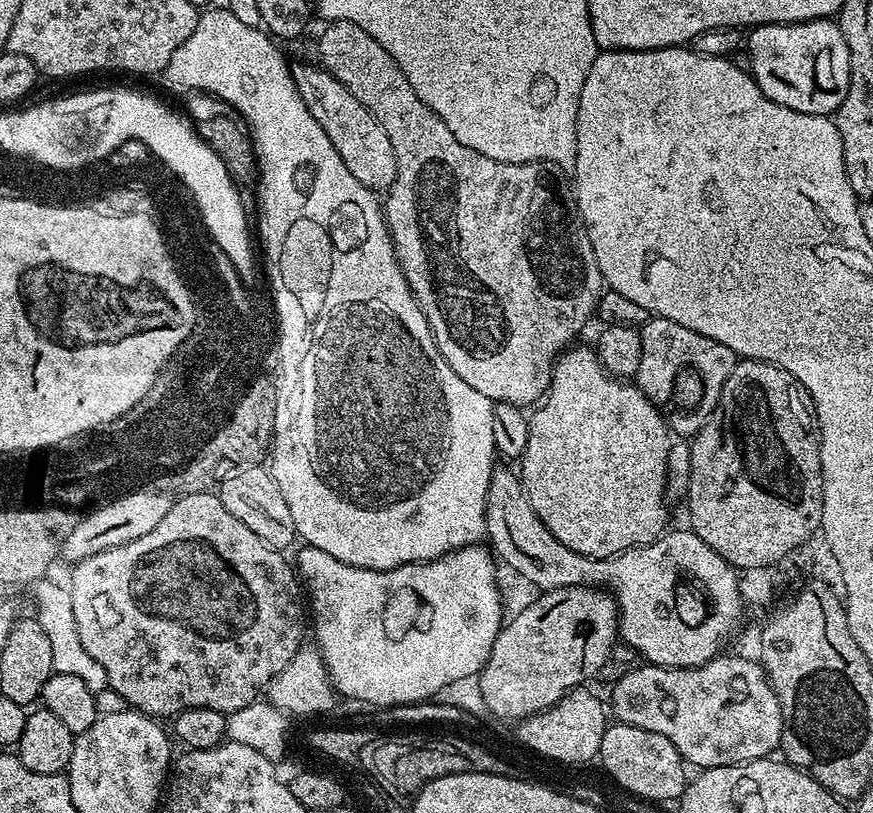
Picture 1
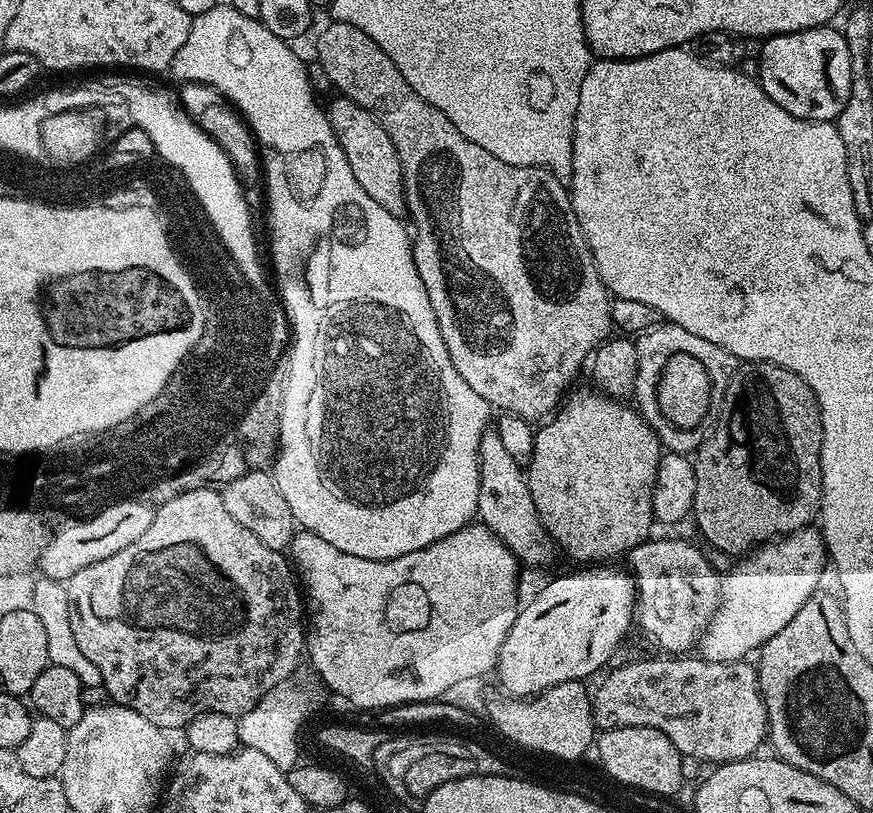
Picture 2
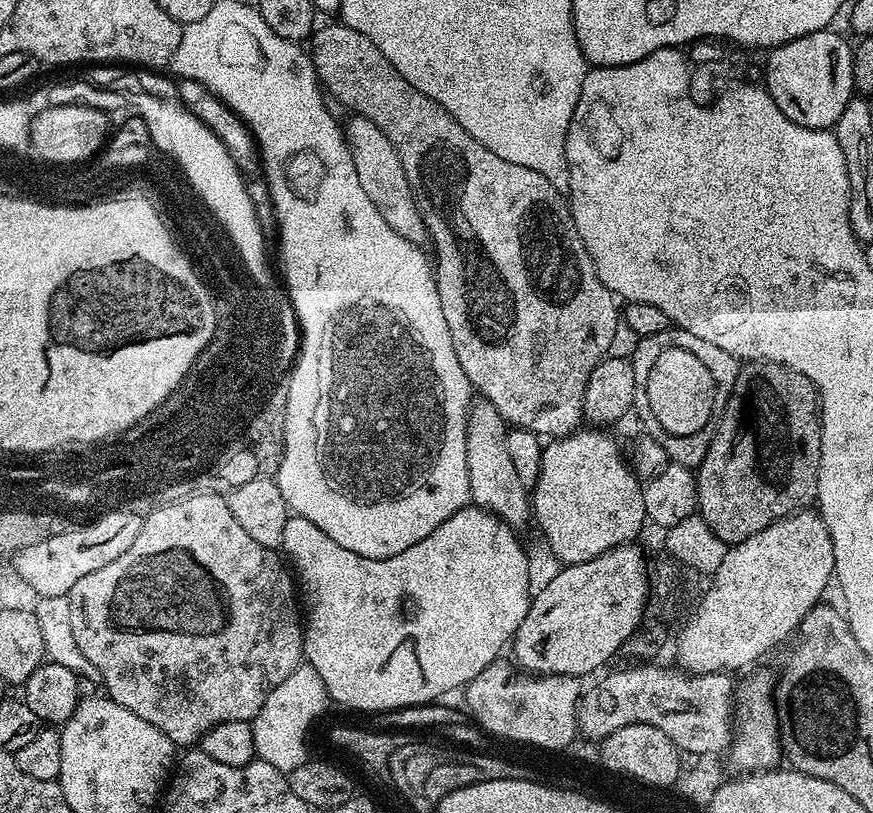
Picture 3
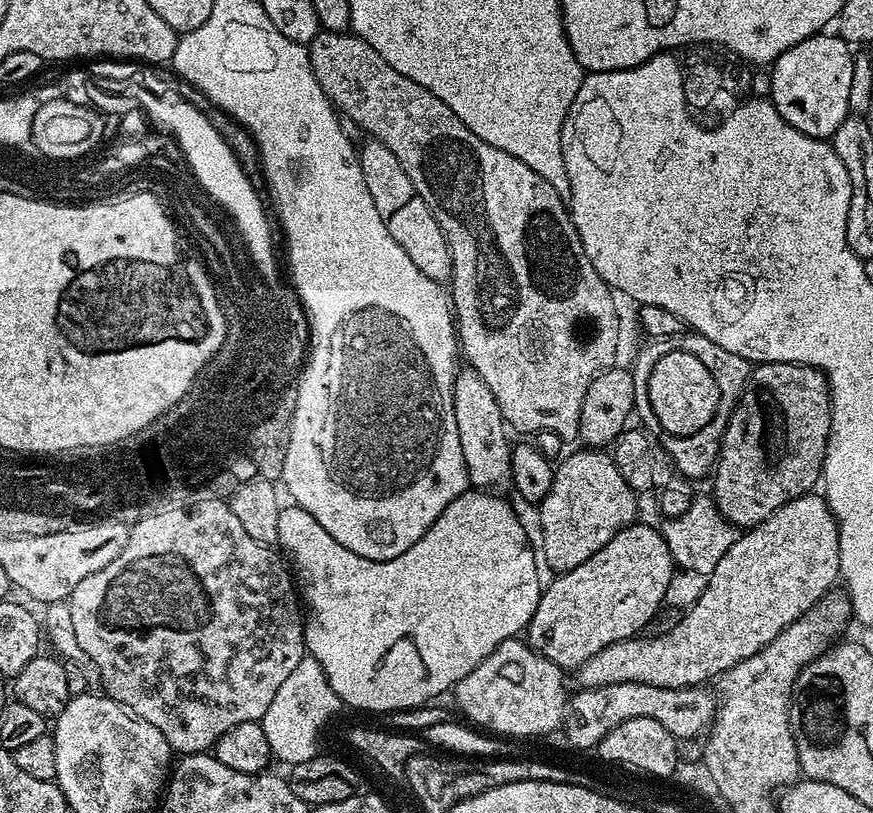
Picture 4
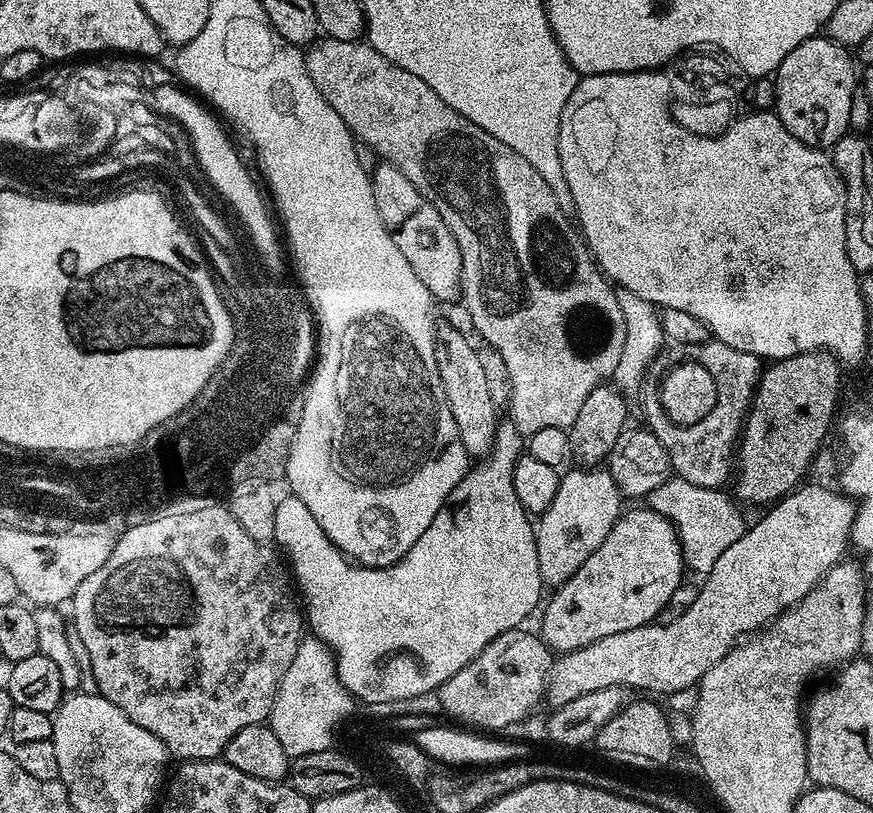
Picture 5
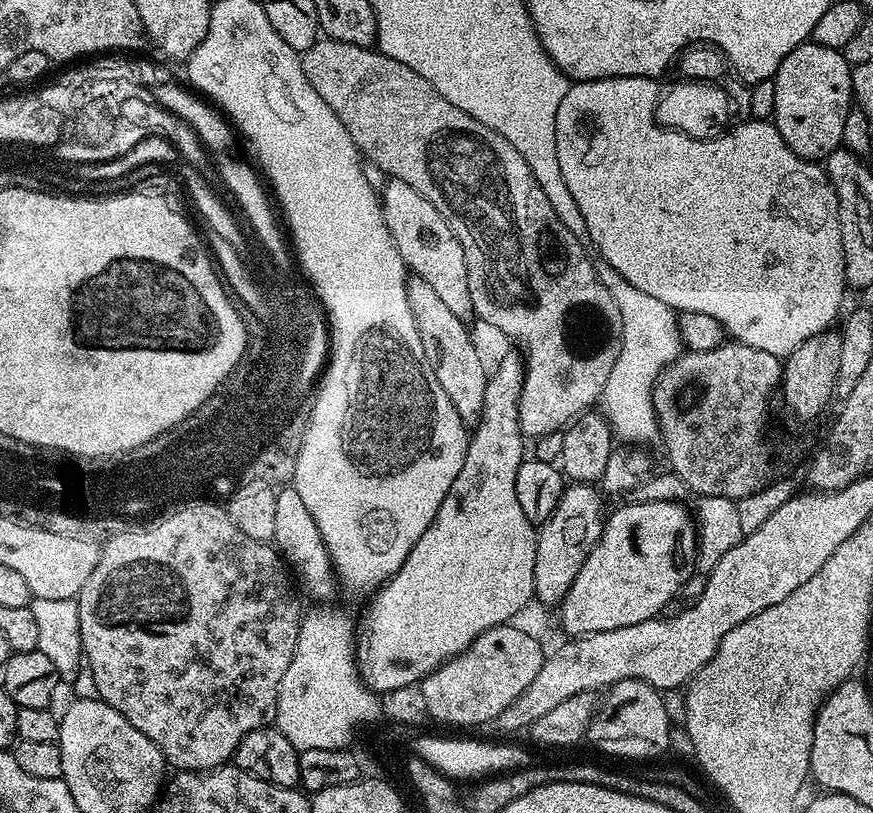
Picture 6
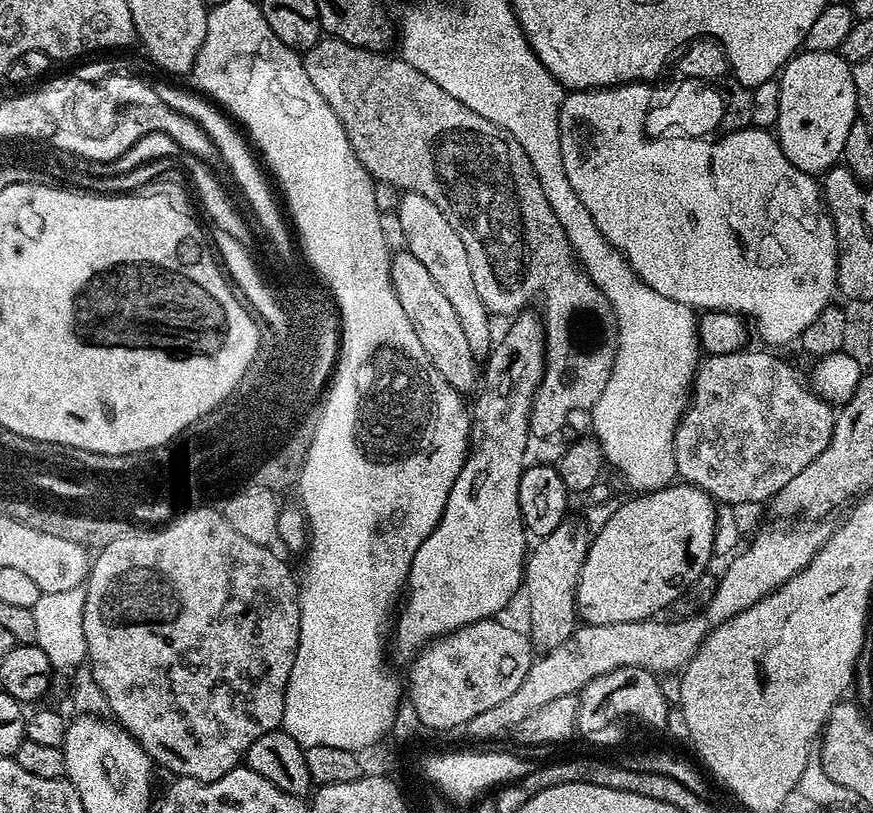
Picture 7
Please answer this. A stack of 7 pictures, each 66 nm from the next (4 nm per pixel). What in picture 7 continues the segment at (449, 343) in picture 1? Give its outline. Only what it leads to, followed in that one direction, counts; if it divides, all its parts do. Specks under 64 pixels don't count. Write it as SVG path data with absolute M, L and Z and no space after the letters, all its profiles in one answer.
M322 38L314 47L303 53L302 59L306 75L310 77L310 82L314 82L314 90L318 90L318 94L322 94L322 98L326 98L330 110L334 110L334 114L338 114L338 122L342 122L358 162L362 162L362 166L372 176L373 181L388 182L404 192L422 193L426 198L430 198L430 202L434 202L434 206L438 206L438 210L442 210L442 214L446 214L448 221L458 230L458 238L462 238L462 246L466 246L466 255L470 258L470 275L474 277L474 287L478 290L478 298L482 298L489 313L495 314L497 317L499 317L498 315L511 317L513 314L525 311L531 305L528 303L535 296L540 296L541 309L539 308L539 311L542 313L544 321L544 377L534 394L530 414L531 435L533 437L556 436L563 430L568 416L582 411L583 408L584 411L591 410L598 402L598 398L602 398L602 390L606 390L606 382L610 382L610 370L614 366L616 357L614 310L610 306L606 294L602 294L602 290L598 290L598 286L594 286L594 282L584 273L579 260L576 259L574 250L566 238L566 230L562 230L562 222L558 222L554 210L550 210L550 202L546 202L546 194L542 194L542 186L534 174L534 166L530 166L530 158L526 158L526 150L522 150L522 146L518 146L518 142L513 140L507 132L494 126L494 122L482 118L482 114L474 114L474 110L470 110L470 106L462 106L462 102L458 102L458 98L450 98L450 94L446 94L446 90L442 90L442 86L438 86L438 82L430 82L430 78L426 78L426 74L418 74L418 70L414 70L414 66L410 66L406 61L400 59L399 55L388 55L384 52L371 52L335 38Z

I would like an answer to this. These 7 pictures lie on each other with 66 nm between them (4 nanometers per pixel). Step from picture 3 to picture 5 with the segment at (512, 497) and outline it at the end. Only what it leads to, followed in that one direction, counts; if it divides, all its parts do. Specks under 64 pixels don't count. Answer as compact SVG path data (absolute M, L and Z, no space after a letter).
M456 328L439 329L436 365L442 378L442 390L446 390L446 402L450 402L450 414L454 414L454 422L458 422L462 446L466 446L469 457L487 456L496 437L498 417L492 384L475 346Z

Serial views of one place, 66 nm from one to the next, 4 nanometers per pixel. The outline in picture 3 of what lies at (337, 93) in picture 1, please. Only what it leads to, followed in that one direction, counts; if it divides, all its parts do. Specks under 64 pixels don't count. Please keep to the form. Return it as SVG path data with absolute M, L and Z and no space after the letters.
M353 115L349 124L343 125L344 140L348 143L350 154L354 158L354 170L358 173L358 182L362 182L362 190L370 197L370 202L378 206L378 214L386 218L386 226L394 230L394 234L402 234L412 244L423 245L429 239L426 217L418 203L417 193L406 178L406 170L402 170L402 162L398 158L398 150L386 138L384 131L370 118Z

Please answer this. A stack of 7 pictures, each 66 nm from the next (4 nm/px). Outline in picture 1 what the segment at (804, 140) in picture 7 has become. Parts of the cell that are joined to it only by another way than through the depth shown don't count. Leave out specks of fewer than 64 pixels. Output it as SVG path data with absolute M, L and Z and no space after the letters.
M835 19L807 20L797 24L755 25L747 33L746 50L750 54L751 74L766 98L790 110L798 110L811 116L832 116L838 106L842 106L842 98L846 98L846 90L850 86L850 50L846 50L842 30Z

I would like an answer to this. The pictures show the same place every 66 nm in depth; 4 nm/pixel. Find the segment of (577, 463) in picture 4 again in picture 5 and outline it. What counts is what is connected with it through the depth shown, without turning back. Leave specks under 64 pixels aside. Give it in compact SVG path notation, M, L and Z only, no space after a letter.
M576 466L573 469L573 472L565 471L561 475L554 502L539 513L535 525L538 570L548 586L565 584L580 569L582 562L606 542L606 534L610 534L622 515L622 495L607 470L600 466Z

